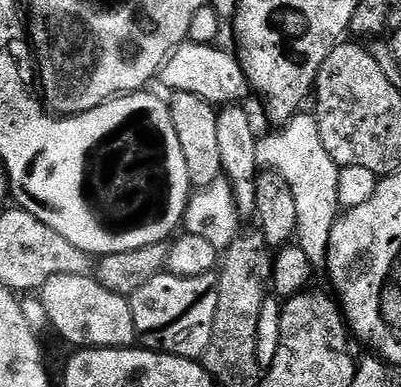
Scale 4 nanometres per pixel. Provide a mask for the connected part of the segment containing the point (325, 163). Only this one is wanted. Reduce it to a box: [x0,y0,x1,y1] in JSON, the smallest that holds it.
[256,111,340,235]

